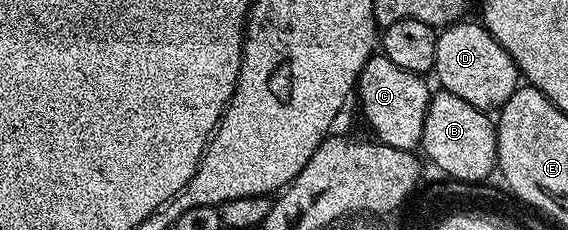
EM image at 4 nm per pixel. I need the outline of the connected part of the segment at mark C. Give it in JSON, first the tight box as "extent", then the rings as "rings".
{"extent":[358,52,430,151],"rings":[[[382,52],[373,53],[367,64],[362,68],[358,83],[358,98],[360,94],[360,110],[368,121],[368,126],[373,130],[375,141],[389,145],[390,148],[415,151],[422,140],[422,128],[426,124],[426,112],[428,111],[428,99],[430,89],[423,77],[414,72],[406,72],[406,68],[398,68],[394,60],[390,60]]]}

